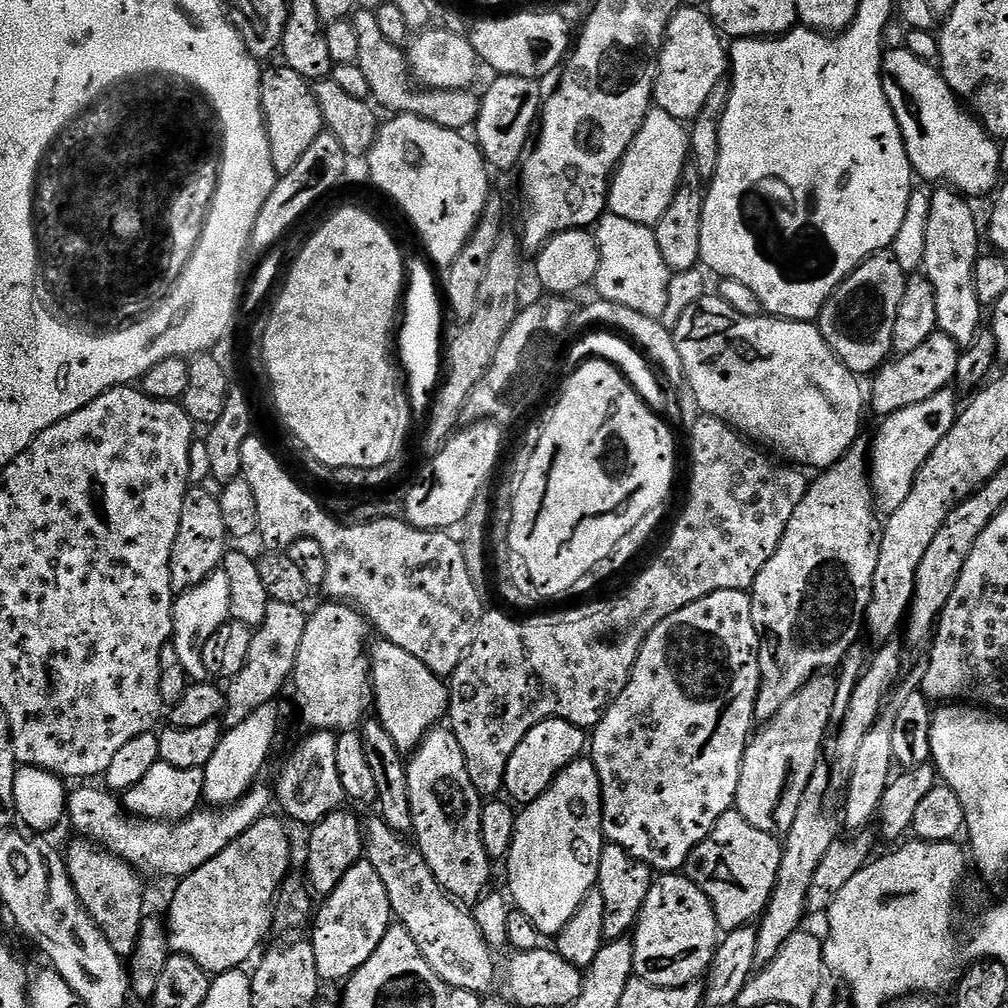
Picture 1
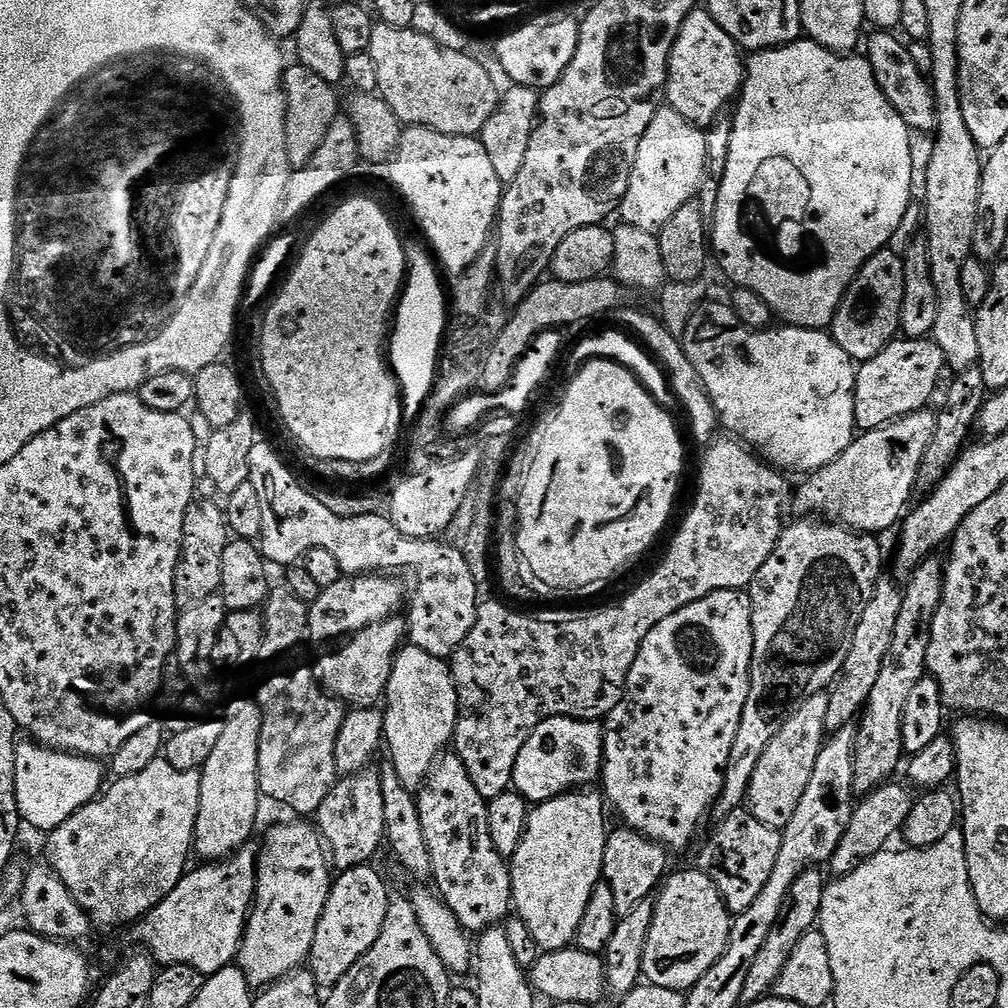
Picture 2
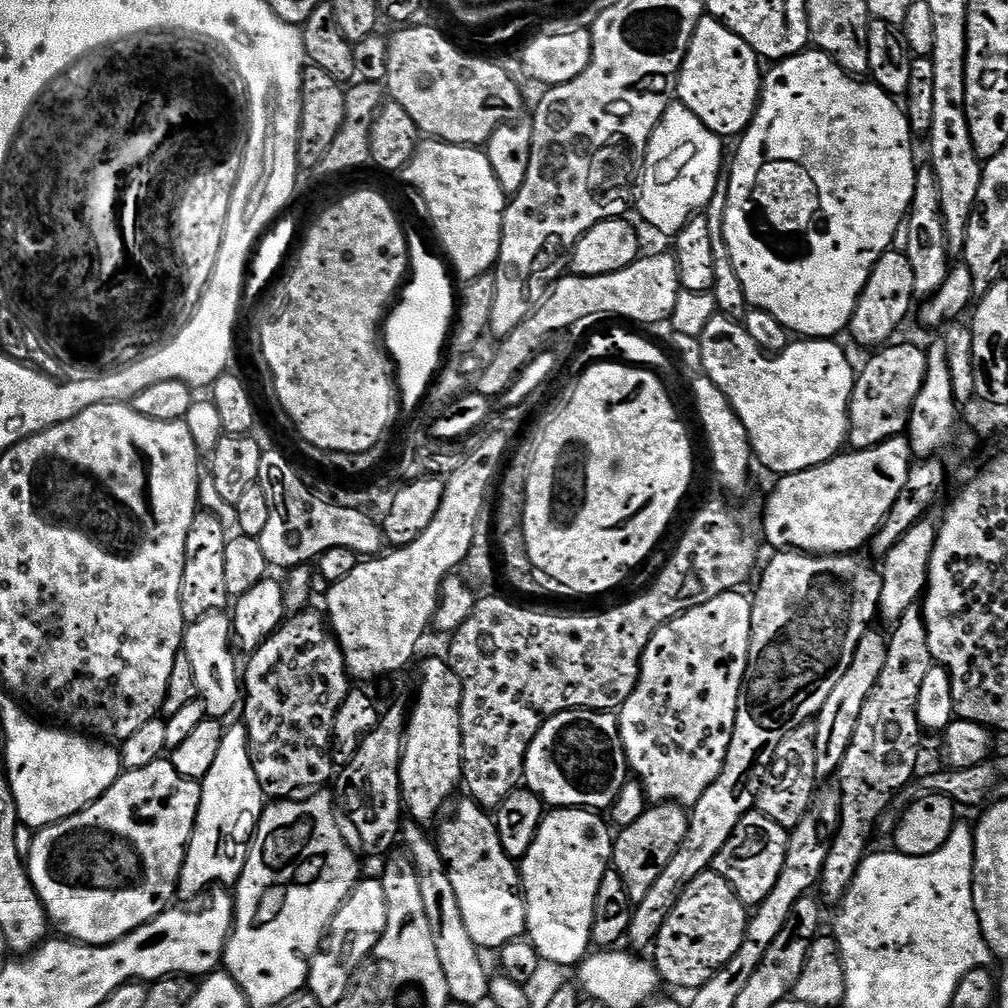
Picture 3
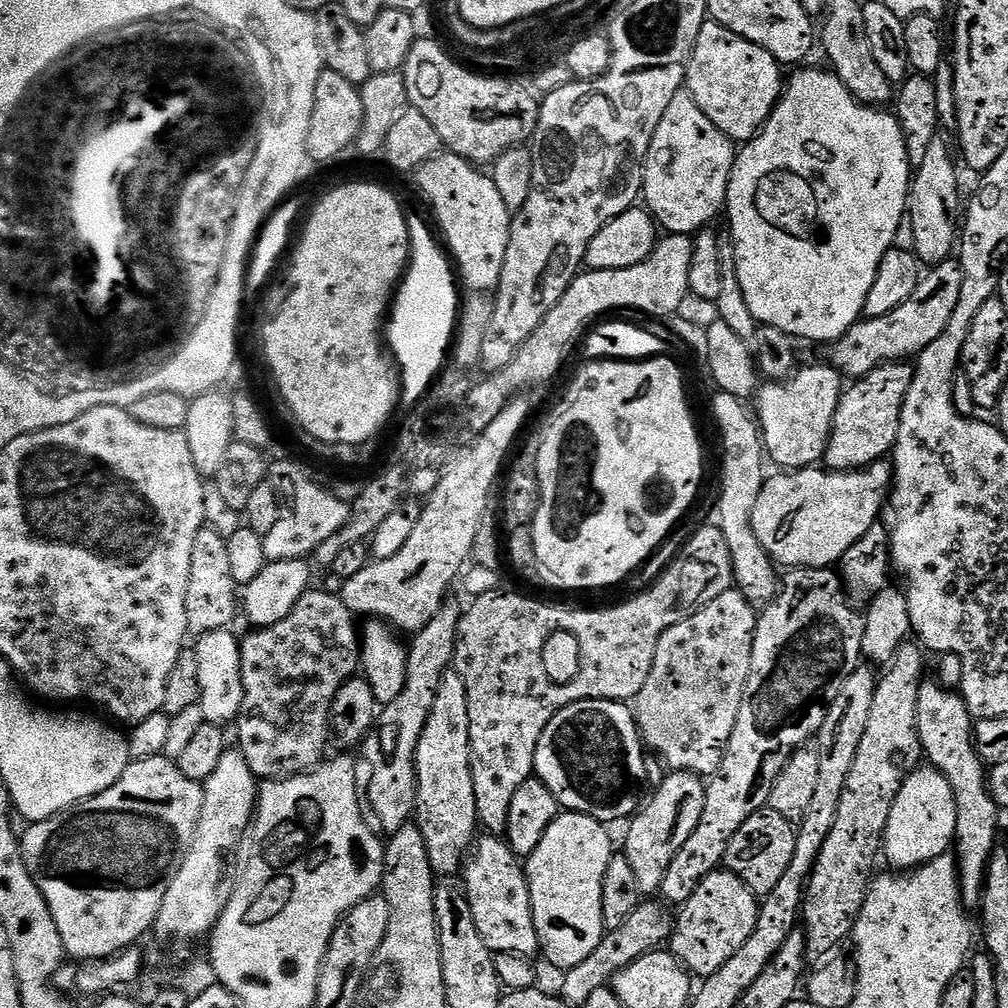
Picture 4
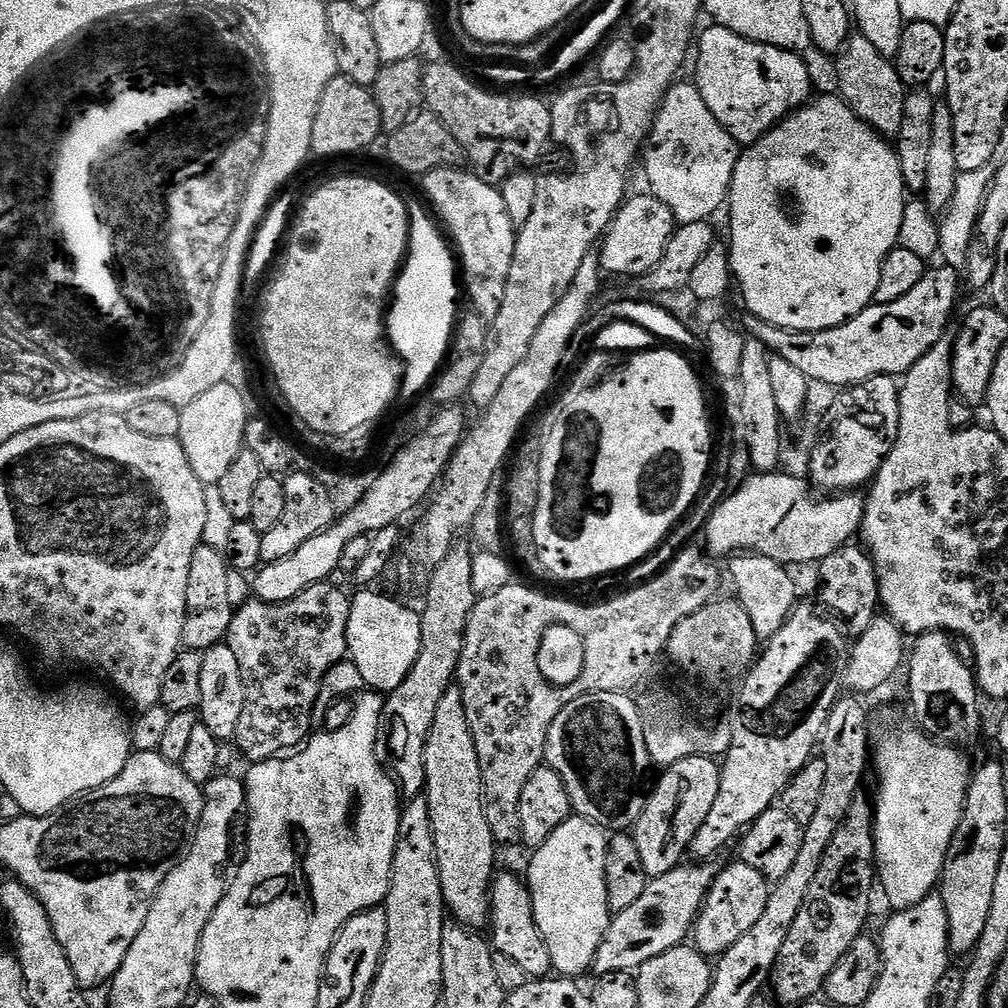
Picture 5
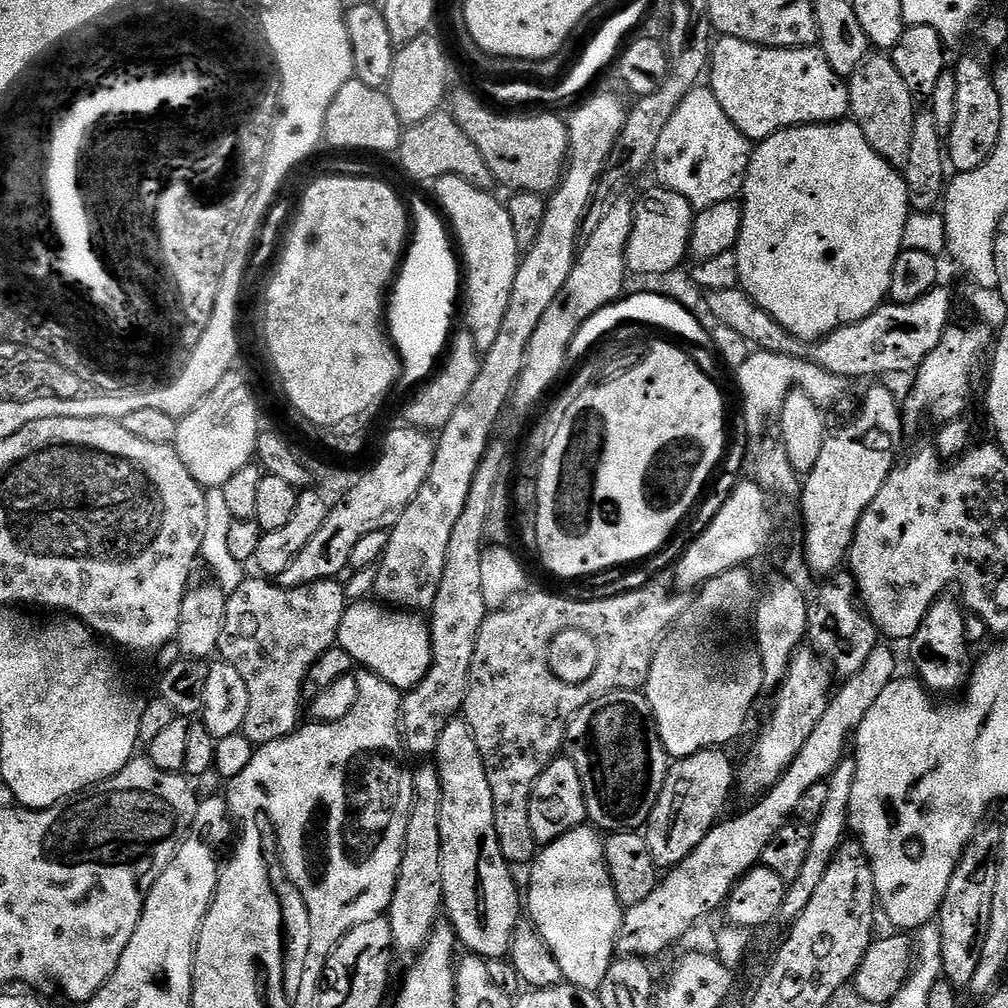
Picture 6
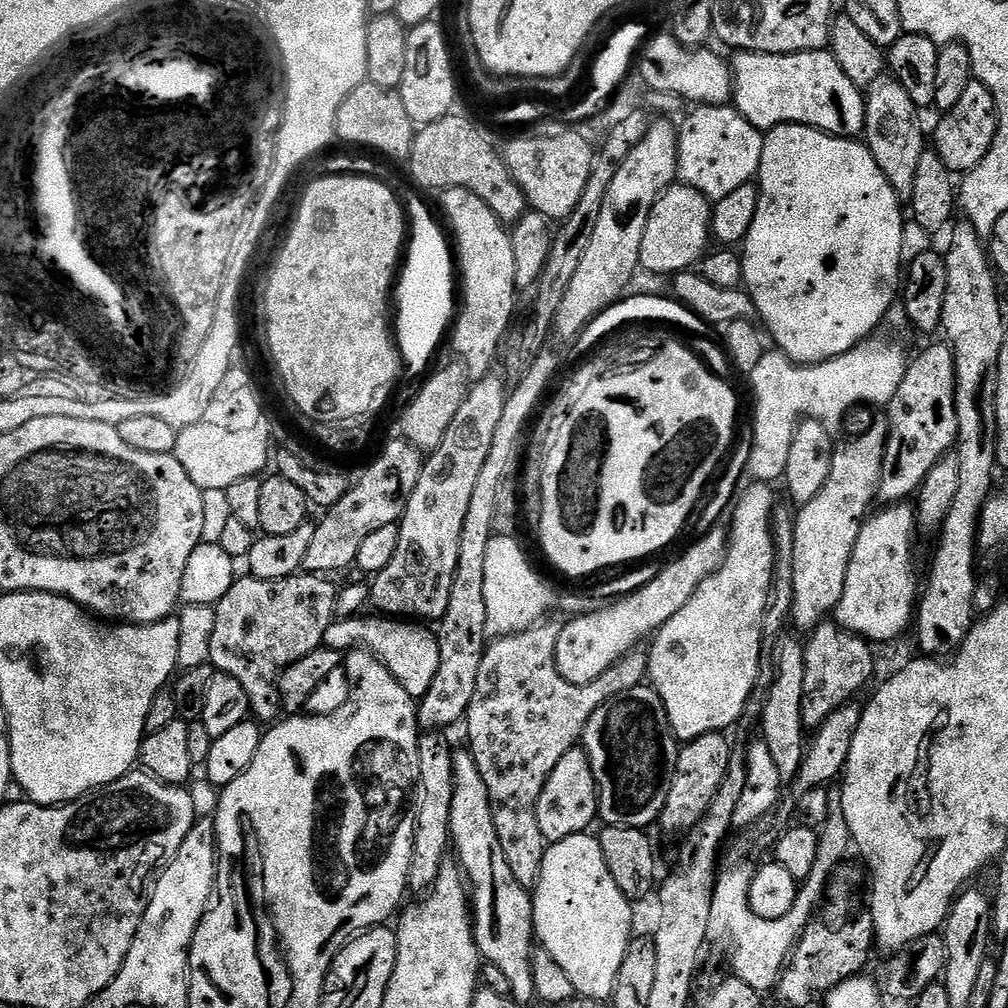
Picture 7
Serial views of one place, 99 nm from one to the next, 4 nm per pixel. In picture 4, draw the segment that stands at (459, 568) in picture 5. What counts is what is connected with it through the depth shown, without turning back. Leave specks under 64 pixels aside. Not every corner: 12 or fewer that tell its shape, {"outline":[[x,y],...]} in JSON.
{"outline":[[461,615],[411,637],[402,692],[364,739],[367,811],[391,834],[416,811],[418,742]]}

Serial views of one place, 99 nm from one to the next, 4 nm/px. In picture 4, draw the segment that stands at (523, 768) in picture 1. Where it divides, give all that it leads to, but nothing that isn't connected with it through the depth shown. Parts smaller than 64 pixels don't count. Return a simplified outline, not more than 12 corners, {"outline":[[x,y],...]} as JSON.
{"outline":[[576,700],[542,730],[535,779],[605,826],[642,804],[633,709]]}

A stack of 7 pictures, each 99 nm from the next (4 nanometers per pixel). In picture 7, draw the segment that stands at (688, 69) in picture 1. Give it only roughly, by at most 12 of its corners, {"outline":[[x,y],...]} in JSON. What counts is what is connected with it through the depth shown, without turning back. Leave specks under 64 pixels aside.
{"outline":[[830,50],[731,57],[755,128],[856,138],[865,93]]}

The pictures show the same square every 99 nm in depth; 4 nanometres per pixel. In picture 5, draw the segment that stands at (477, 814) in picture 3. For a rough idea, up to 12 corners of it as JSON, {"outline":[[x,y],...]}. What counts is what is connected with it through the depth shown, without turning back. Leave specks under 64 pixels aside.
{"outline":[[512,872],[492,882],[490,943],[529,978],[553,971],[532,892]]}

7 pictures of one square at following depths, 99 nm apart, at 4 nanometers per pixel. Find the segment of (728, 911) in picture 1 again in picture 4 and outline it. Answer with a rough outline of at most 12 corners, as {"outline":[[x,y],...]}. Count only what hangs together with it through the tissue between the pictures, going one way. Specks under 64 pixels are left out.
{"outline":[[770,806],[730,838],[723,867],[763,898],[794,858],[796,828]]}

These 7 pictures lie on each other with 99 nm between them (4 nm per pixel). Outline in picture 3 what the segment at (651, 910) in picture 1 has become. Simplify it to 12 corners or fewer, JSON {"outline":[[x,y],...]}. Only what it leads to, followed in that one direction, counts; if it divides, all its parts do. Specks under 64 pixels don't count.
{"outline":[[711,870],[656,935],[660,980],[701,988],[738,954],[749,909]]}

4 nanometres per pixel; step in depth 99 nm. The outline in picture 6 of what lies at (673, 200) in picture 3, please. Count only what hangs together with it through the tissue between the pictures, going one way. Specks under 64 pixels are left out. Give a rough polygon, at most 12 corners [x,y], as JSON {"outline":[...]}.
{"outline":[[697,86],[654,172],[693,209],[737,199],[753,141]]}

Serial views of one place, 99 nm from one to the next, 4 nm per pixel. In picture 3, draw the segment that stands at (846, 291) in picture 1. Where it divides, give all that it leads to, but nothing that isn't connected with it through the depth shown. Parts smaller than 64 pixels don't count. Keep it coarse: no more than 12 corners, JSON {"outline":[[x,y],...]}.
{"outline":[[884,252],[847,331],[868,350],[885,347],[916,299],[914,269]]}

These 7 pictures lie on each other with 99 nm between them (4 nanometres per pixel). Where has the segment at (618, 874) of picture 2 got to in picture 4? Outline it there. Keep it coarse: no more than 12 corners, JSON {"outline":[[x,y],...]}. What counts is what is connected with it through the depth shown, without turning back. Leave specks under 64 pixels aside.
{"outline":[[668,772],[631,817],[622,855],[659,893],[694,834],[706,784]]}

